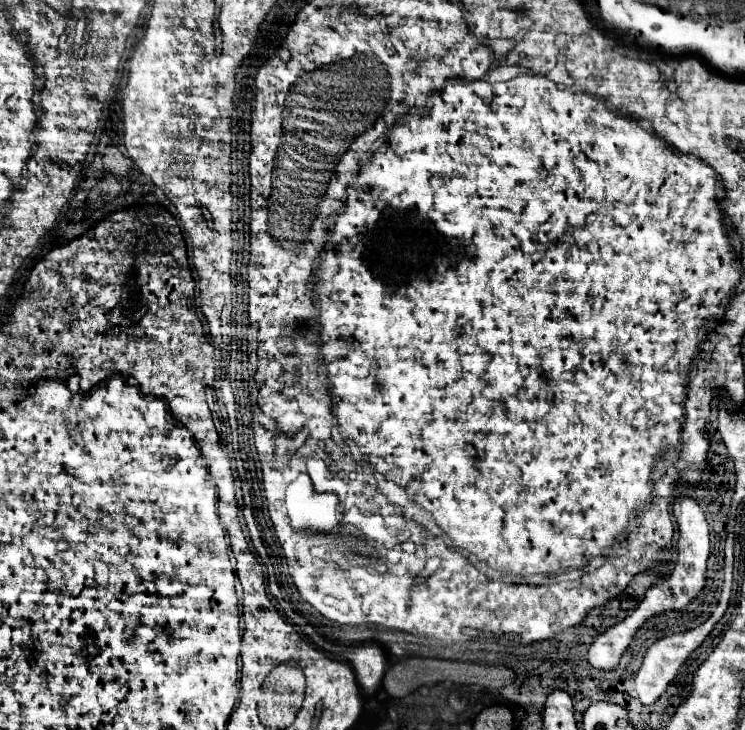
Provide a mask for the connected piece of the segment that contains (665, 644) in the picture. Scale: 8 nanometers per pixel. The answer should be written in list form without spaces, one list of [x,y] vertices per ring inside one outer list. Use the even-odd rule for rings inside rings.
[[[719,603],[717,609],[715,609],[715,613],[713,613],[703,625],[699,625],[697,629],[691,629],[691,631],[687,631],[687,633],[667,635],[667,637],[663,637],[663,639],[659,639],[657,643],[653,643],[651,649],[647,649],[647,653],[645,653],[645,657],[643,657],[643,667],[639,669],[639,673],[637,673],[637,677],[635,677],[635,689],[637,689],[639,701],[641,701],[643,705],[653,705],[653,703],[667,691],[667,687],[675,681],[675,677],[677,677],[681,665],[683,665],[683,663],[689,659],[689,655],[709,637],[709,633],[711,633],[713,627],[717,625],[717,621],[725,615],[728,606],[727,603]]]

